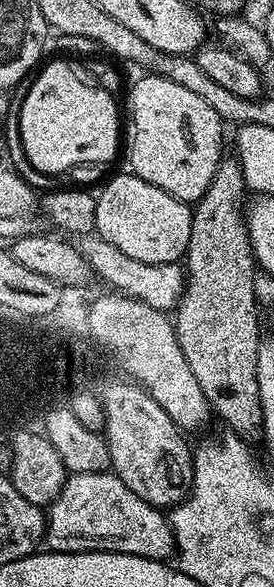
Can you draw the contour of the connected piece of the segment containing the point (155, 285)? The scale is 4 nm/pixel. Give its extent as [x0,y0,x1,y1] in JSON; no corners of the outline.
[77,235,186,311]

